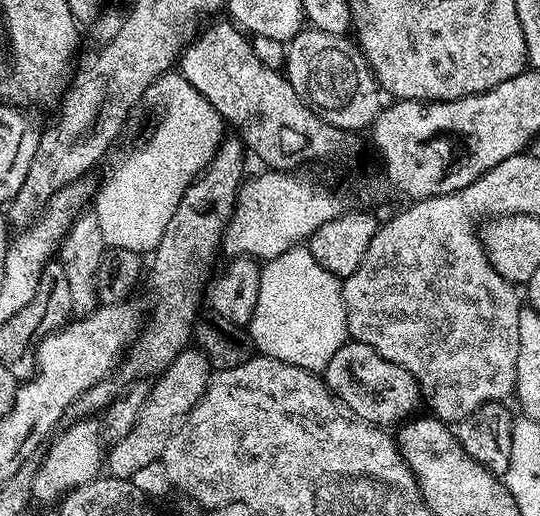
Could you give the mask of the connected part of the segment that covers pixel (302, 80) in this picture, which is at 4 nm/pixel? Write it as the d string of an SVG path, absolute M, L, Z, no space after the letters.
M308 26L293 40L287 41L286 51L283 71L298 98L302 98L314 114L349 134L355 134L359 128L367 129L376 121L382 111L382 89L376 83L364 53L347 35L326 34Z

